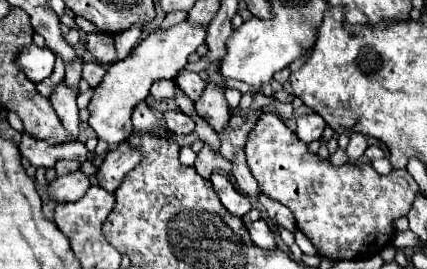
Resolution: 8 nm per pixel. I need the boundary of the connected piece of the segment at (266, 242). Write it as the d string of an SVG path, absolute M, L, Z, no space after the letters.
M259 218L259 220L253 222L253 224L247 224L247 230L249 230L253 242L255 242L259 248L263 248L263 250L267 250L267 252L277 250L275 234L269 230L269 226L267 226L267 222L265 222L263 218Z

